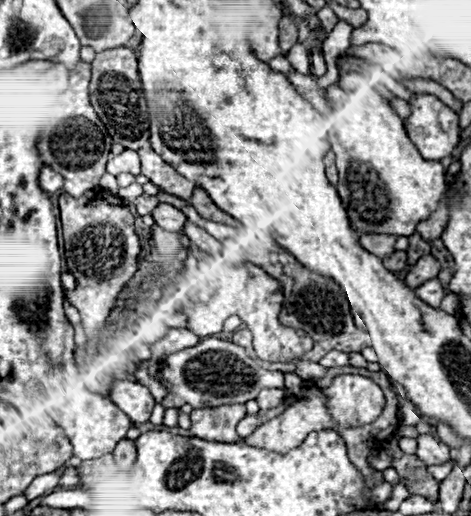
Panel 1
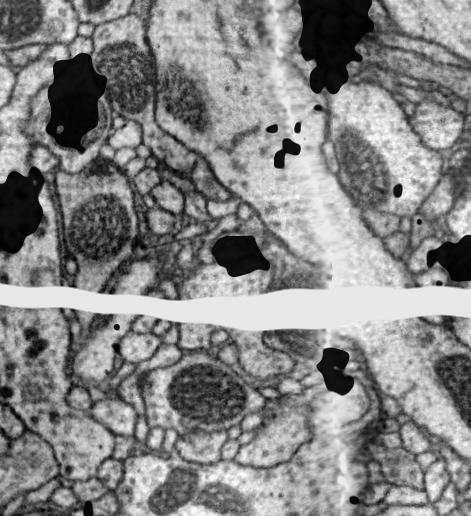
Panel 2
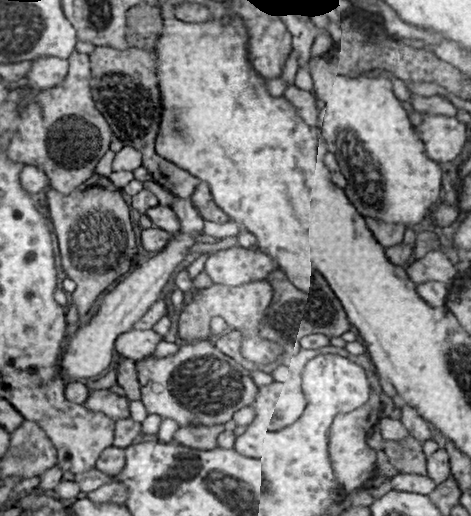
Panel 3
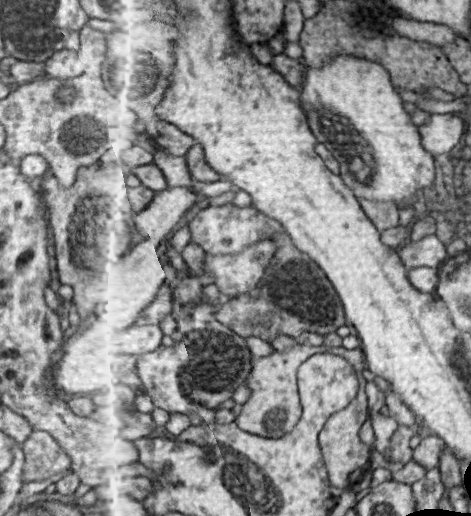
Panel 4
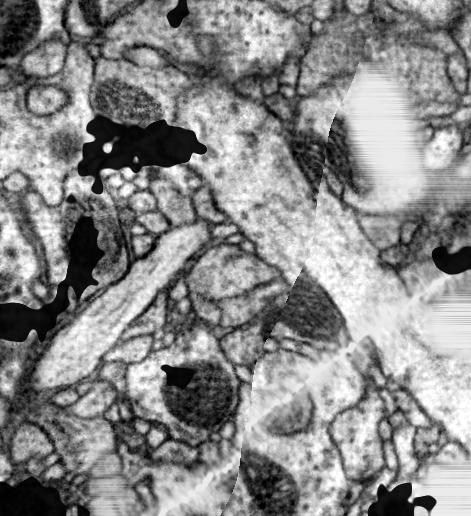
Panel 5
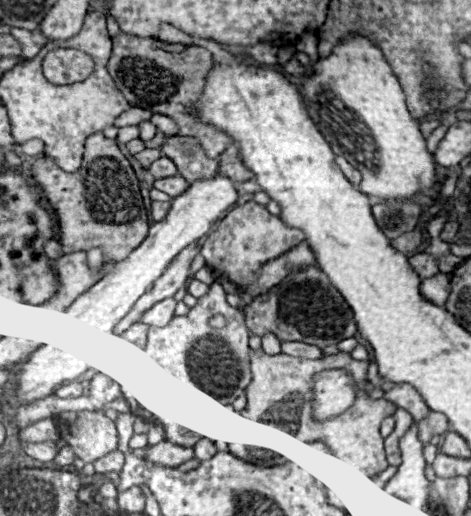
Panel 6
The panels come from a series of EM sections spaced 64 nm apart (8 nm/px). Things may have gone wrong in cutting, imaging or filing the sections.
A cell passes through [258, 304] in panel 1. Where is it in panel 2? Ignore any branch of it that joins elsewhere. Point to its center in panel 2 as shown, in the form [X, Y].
[244, 284]

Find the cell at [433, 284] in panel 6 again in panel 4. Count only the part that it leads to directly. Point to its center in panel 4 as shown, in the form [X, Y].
[425, 280]

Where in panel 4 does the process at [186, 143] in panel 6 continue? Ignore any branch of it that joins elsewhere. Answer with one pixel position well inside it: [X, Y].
[176, 171]

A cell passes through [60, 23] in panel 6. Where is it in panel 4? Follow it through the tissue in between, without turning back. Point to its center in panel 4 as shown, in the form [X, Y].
[63, 65]

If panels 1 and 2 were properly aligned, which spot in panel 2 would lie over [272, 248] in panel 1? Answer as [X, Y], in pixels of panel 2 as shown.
[261, 235]

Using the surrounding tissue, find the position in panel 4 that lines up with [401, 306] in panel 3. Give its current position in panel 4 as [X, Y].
[394, 294]

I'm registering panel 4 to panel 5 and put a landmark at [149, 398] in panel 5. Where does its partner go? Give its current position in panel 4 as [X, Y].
[165, 390]

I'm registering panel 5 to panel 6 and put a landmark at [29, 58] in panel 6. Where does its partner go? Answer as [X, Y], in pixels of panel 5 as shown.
[11, 89]

